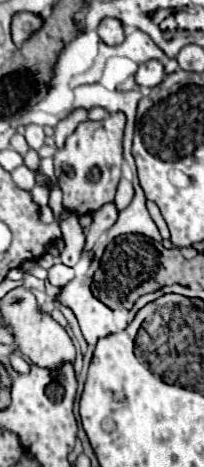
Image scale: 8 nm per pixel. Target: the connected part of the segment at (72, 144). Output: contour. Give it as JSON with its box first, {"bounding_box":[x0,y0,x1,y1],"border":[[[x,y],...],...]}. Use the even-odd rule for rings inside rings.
{"bounding_box":[54,114,126,214],"border":[[[110,114],[100,122],[82,122],[72,136],[66,138],[62,150],[54,156],[56,176],[60,190],[64,194],[64,208],[74,214],[92,214],[100,210],[104,204],[112,202],[114,192],[120,182],[122,168],[122,134],[124,134],[126,118],[124,114]]]}

